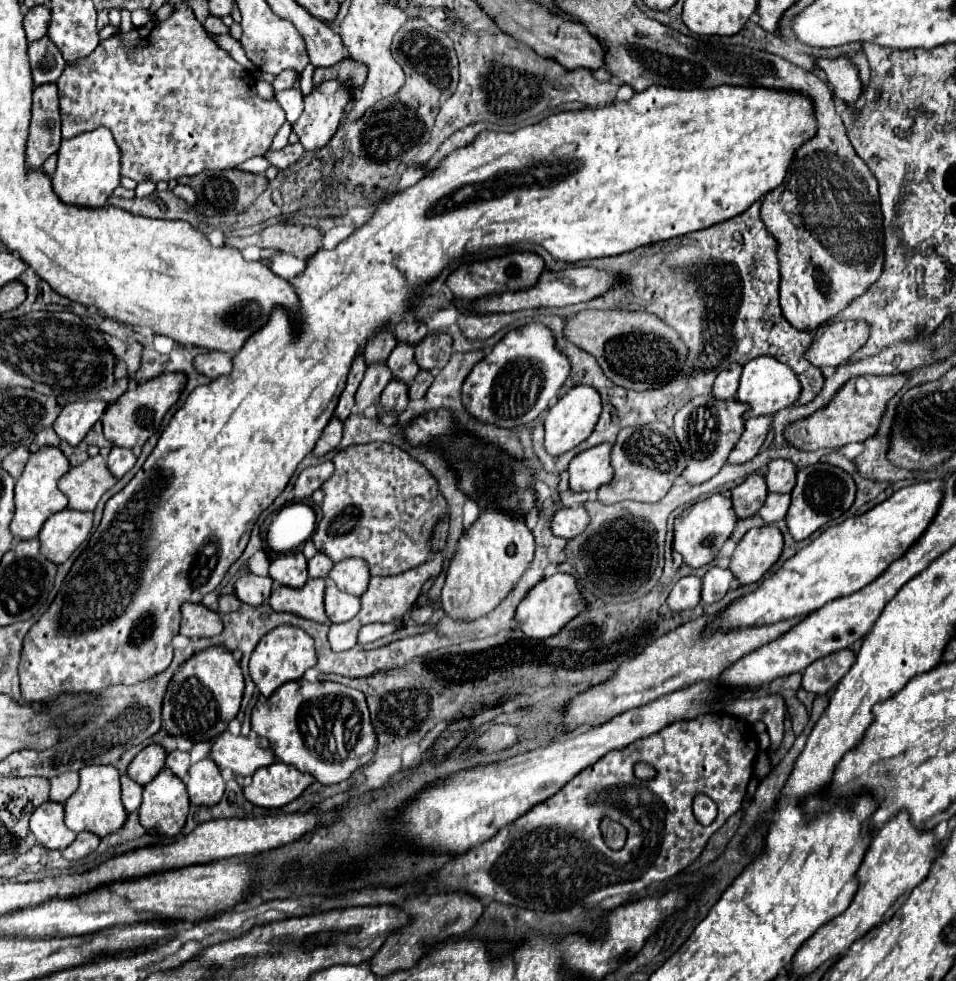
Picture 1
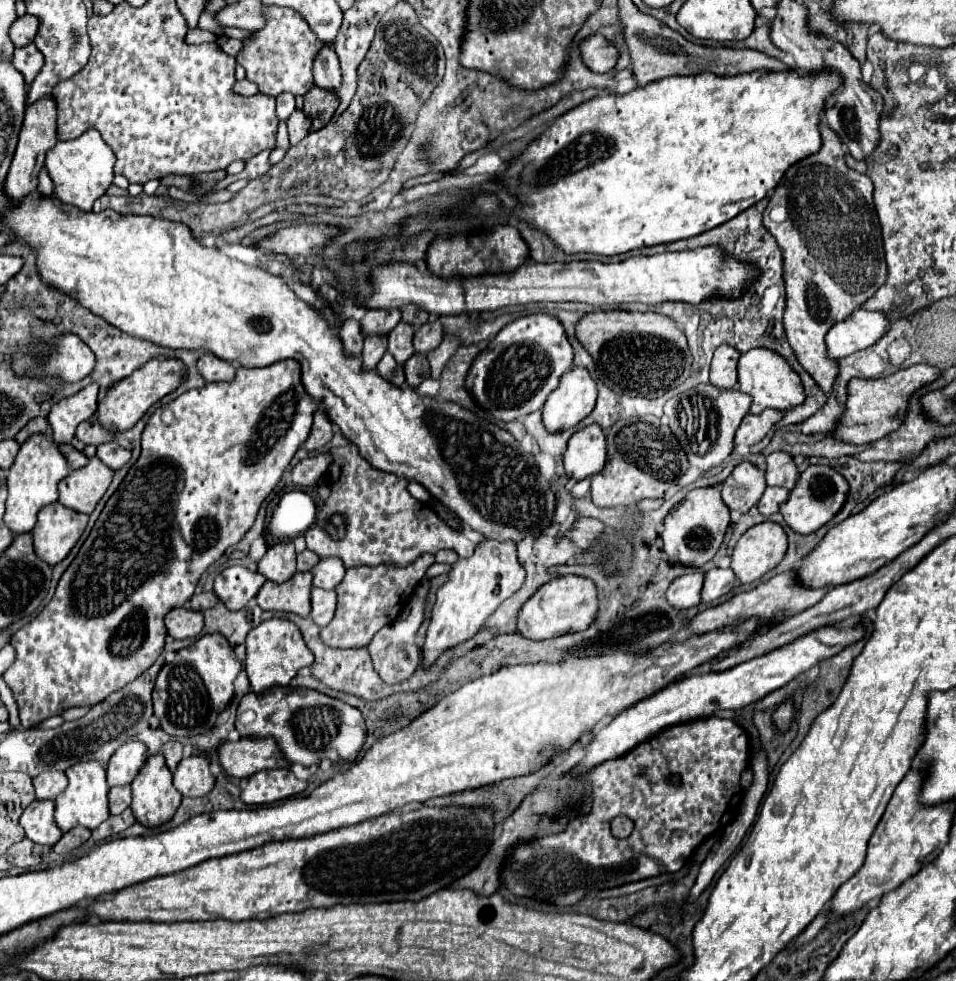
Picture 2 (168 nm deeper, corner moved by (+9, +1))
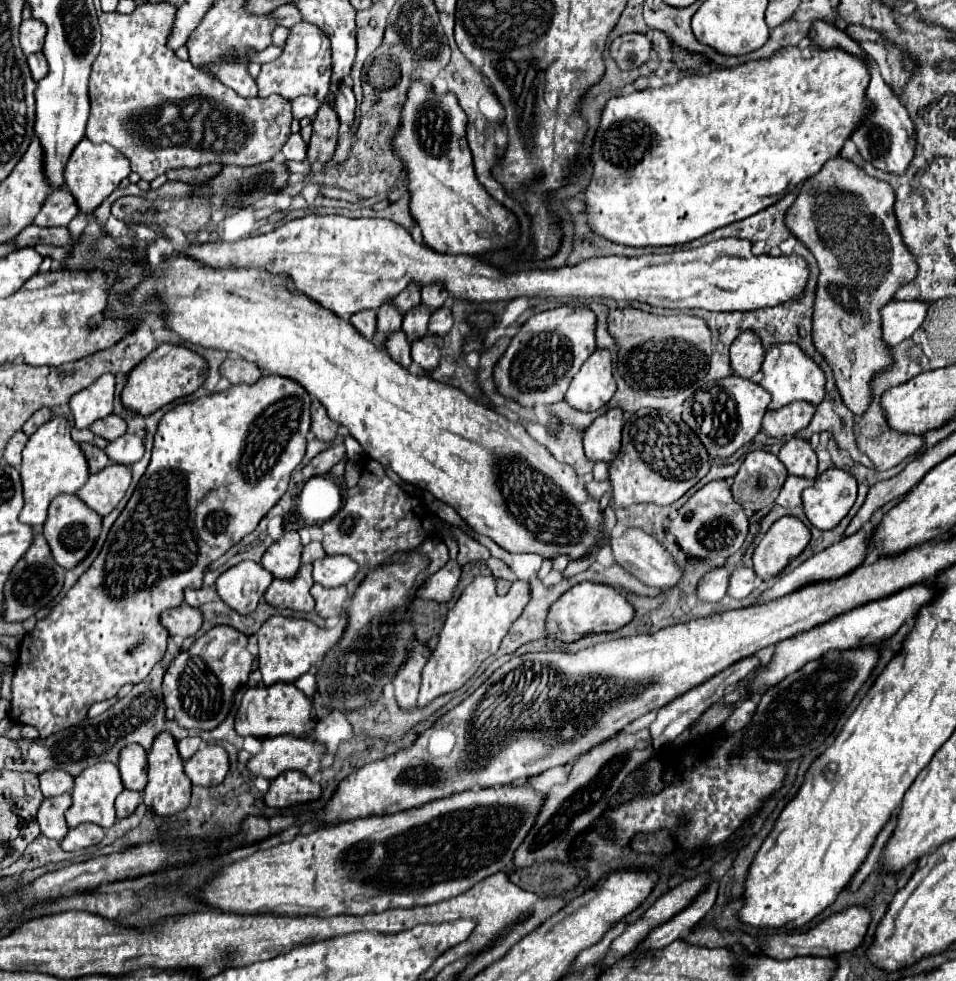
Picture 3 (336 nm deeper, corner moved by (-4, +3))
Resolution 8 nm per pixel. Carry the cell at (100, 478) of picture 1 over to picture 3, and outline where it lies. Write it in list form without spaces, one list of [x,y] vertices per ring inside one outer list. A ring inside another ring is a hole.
[[[110,463],[100,473],[90,475],[86,485],[76,495],[98,515],[106,517],[122,501],[130,481],[132,481],[130,467],[120,463]]]

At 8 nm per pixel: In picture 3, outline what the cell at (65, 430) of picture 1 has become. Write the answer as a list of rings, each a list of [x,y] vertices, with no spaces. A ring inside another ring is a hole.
[[[106,373],[98,377],[92,385],[78,391],[70,399],[70,409],[74,413],[74,425],[78,429],[90,427],[94,421],[104,419],[114,409],[114,375]]]

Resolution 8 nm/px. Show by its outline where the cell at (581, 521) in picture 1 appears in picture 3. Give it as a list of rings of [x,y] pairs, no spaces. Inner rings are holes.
[[[628,529],[622,537],[612,537],[610,547],[614,551],[616,563],[622,565],[628,573],[632,573],[636,579],[640,579],[648,587],[670,589],[670,587],[678,585],[682,579],[682,571],[676,567],[672,555],[666,551],[666,547],[662,547],[652,535],[648,535],[640,529]]]

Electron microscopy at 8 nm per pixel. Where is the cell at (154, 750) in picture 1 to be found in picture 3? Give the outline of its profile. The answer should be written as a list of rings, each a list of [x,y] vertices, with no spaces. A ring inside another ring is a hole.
[[[126,745],[120,751],[120,775],[122,783],[130,791],[144,791],[146,787],[146,751],[140,745]]]

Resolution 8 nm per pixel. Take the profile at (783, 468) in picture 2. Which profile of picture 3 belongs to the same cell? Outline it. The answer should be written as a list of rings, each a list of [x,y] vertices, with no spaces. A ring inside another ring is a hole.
[[[800,437],[788,439],[782,445],[782,449],[778,453],[778,459],[784,463],[784,467],[788,469],[790,475],[814,479],[816,473],[818,473],[816,451],[812,449],[810,441],[806,441],[806,439],[800,439]]]

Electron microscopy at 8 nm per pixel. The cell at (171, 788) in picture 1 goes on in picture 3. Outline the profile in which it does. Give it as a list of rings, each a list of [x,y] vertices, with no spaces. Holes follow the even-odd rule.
[[[168,731],[156,735],[156,741],[152,743],[152,749],[148,751],[148,785],[144,789],[144,803],[156,815],[180,813],[182,809],[186,809],[190,801],[190,787],[192,783],[188,781],[184,773],[184,761],[176,749],[174,737]]]

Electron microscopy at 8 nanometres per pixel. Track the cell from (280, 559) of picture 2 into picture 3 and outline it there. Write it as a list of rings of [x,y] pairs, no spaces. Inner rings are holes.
[[[286,531],[276,543],[272,543],[264,557],[262,567],[270,571],[276,579],[292,579],[300,567],[302,543],[296,531]]]

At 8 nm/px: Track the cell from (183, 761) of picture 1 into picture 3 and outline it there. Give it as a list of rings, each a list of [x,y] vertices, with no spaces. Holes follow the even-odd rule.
[[[186,737],[186,739],[180,739],[178,741],[178,751],[182,755],[182,759],[188,759],[192,757],[202,745],[202,739],[200,737]]]

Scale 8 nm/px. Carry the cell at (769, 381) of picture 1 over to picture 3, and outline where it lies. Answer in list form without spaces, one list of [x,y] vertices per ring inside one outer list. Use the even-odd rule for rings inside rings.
[[[792,343],[772,345],[766,351],[762,371],[764,371],[764,379],[760,385],[772,395],[772,401],[770,401],[772,411],[792,403],[792,401],[808,401],[812,405],[818,405],[824,399],[826,377],[824,377],[822,369],[798,345],[792,345]]]

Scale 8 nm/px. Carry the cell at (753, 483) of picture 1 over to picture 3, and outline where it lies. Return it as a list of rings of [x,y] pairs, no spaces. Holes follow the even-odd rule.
[[[752,451],[744,459],[732,483],[734,499],[752,517],[762,507],[774,505],[784,481],[786,469],[780,459],[768,451]]]

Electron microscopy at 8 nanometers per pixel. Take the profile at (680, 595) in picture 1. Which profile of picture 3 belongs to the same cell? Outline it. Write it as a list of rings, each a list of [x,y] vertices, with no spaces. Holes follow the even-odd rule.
[[[716,567],[716,569],[708,571],[698,585],[698,597],[702,601],[712,601],[712,603],[720,601],[728,591],[730,573],[732,571],[728,567]]]

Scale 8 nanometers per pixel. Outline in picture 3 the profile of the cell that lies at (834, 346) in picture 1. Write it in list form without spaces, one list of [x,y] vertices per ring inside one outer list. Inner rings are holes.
[[[890,301],[882,309],[882,331],[888,345],[910,339],[926,319],[930,303],[926,301]]]

